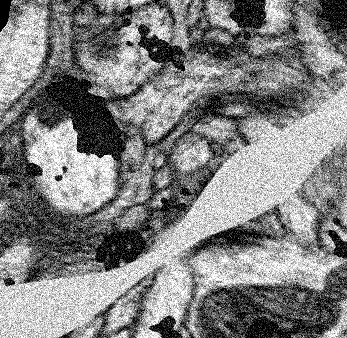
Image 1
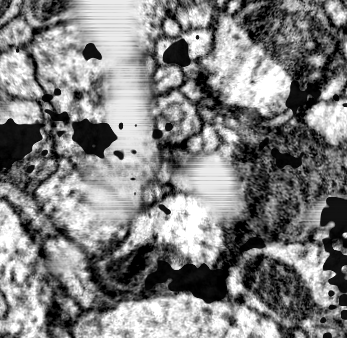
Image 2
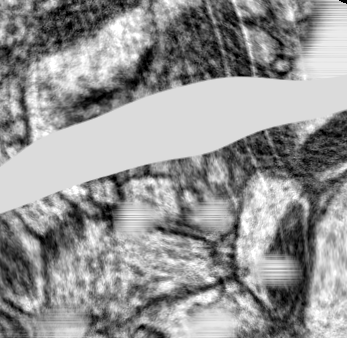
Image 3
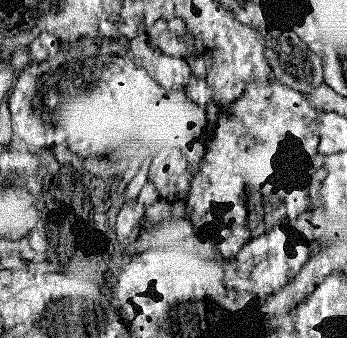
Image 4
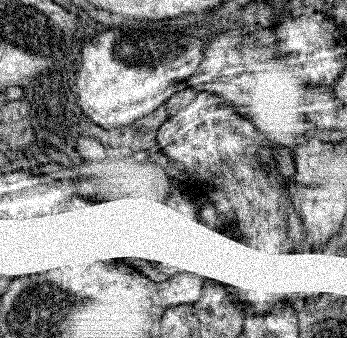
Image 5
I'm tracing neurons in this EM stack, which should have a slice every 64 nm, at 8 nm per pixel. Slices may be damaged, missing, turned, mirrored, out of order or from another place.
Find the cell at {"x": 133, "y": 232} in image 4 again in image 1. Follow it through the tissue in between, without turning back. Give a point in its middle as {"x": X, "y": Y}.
{"x": 132, "y": 220}

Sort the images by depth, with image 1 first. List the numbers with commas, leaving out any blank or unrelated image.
1, 5, 3, 2, 4

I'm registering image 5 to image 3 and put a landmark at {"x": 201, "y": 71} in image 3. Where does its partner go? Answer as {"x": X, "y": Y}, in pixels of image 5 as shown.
{"x": 70, "y": 148}

